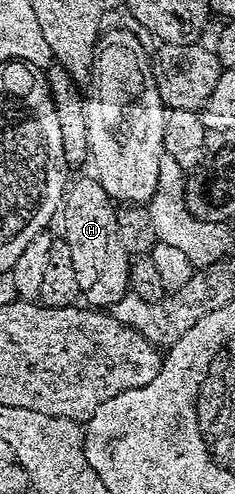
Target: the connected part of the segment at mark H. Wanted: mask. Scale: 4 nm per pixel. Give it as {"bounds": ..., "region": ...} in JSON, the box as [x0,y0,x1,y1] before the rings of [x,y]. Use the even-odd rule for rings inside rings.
{"bounds":[63,177,131,309],"region":[[[95,177],[72,180],[63,196],[65,233],[78,281],[80,298],[93,309],[112,309],[129,288],[131,255],[121,244],[117,226],[118,208]]]}

